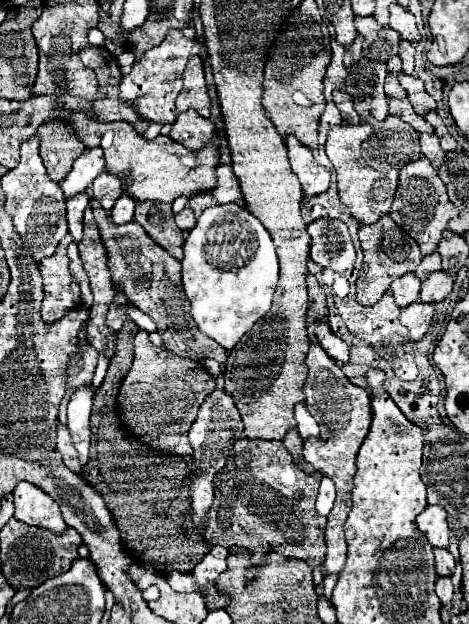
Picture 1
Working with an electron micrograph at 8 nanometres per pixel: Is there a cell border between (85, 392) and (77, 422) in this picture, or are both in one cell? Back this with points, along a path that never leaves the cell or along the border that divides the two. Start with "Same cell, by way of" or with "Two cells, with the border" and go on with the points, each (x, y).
Same cell, by way of (79, 407)

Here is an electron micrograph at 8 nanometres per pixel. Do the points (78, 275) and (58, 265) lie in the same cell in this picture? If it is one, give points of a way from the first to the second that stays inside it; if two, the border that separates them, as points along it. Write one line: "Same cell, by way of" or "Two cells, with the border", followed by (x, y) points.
Two cells, with the border (73, 240), (66, 247), (66, 251), (70, 260), (69, 270), (71, 278), (79, 285), (81, 306)

